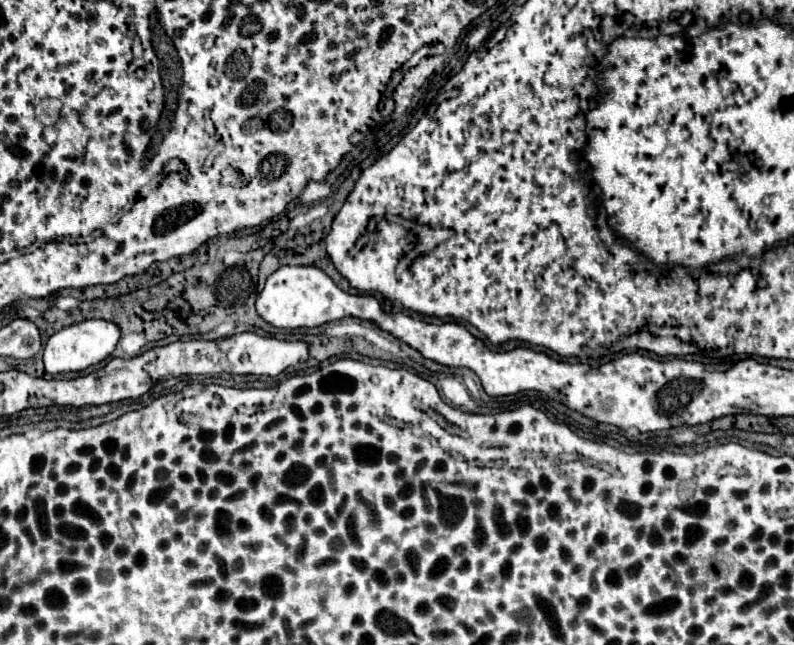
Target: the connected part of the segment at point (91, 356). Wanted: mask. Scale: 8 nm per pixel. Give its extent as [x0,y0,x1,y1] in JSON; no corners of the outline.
[44,320,120,374]

